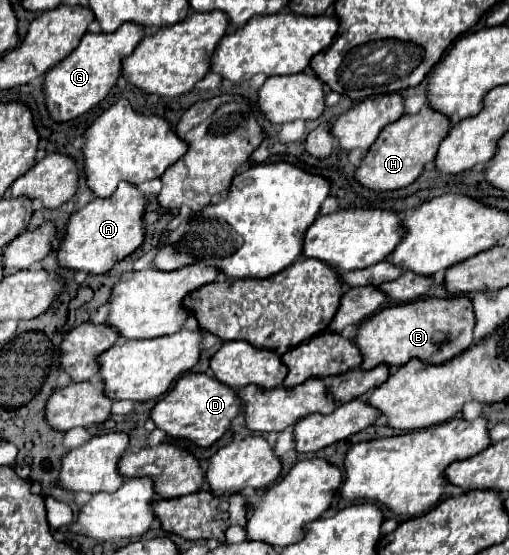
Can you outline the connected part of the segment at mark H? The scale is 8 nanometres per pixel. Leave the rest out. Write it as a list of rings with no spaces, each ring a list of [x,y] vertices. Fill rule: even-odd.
[[[429,104],[423,106],[419,114],[405,114],[395,124],[385,128],[379,140],[367,150],[361,166],[355,172],[355,178],[371,190],[397,190],[415,182],[425,170],[427,162],[433,162],[439,150],[439,144],[451,130],[453,122],[447,120],[441,112],[435,112]]]

